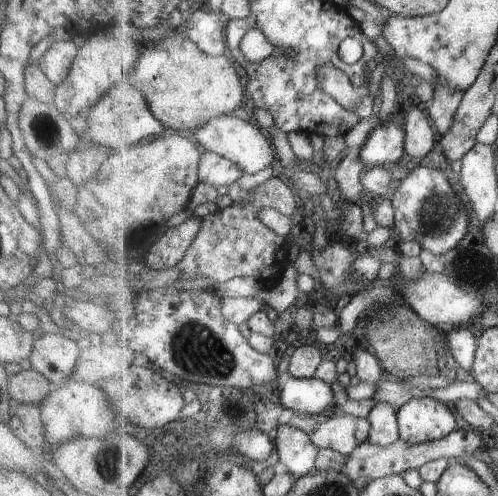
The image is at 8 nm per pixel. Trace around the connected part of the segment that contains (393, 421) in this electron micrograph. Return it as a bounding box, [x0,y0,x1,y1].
[370,402,401,445]

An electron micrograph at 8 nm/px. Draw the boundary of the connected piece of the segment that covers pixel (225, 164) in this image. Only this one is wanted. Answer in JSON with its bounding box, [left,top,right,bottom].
[199,151,246,188]

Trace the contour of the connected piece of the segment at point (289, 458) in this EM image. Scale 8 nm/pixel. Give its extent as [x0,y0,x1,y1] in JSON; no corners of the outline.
[278,424,321,480]

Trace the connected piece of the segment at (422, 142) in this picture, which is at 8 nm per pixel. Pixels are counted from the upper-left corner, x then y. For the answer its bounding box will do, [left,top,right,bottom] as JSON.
[400,101,436,158]

